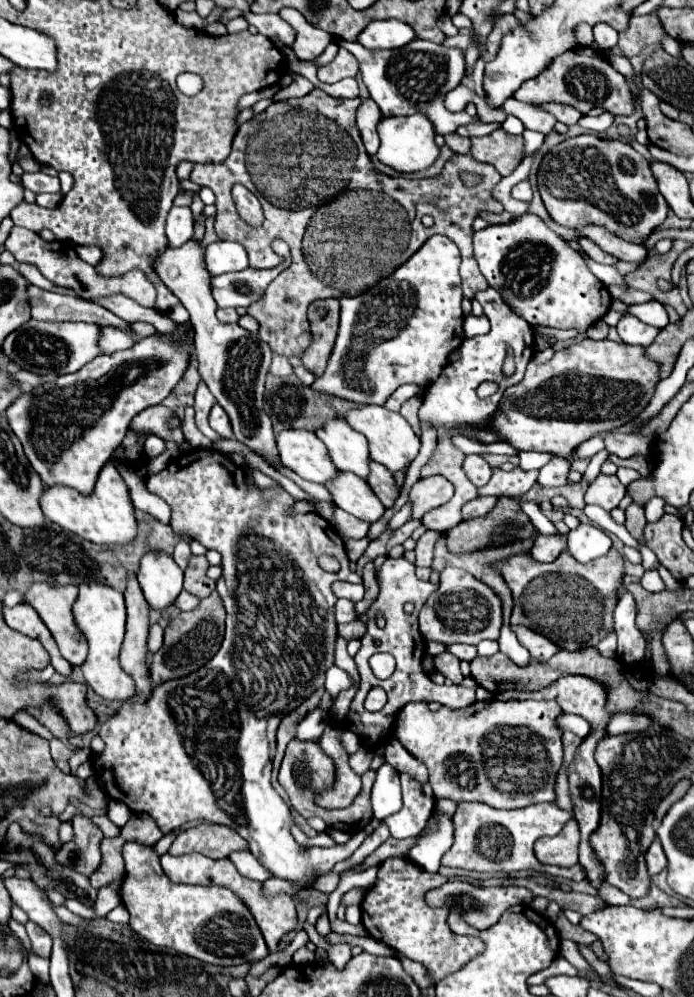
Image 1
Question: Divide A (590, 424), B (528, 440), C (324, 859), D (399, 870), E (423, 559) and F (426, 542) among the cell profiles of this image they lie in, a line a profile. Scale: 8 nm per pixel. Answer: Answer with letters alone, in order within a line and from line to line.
A B
C
D
E F

